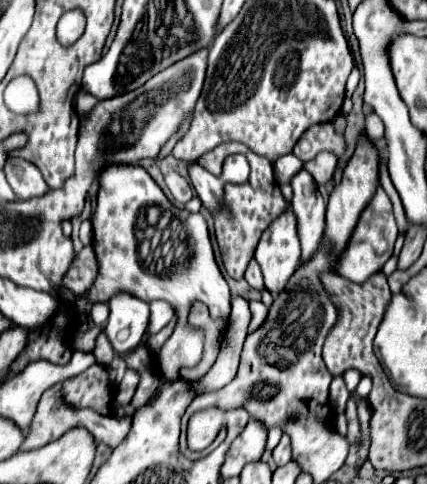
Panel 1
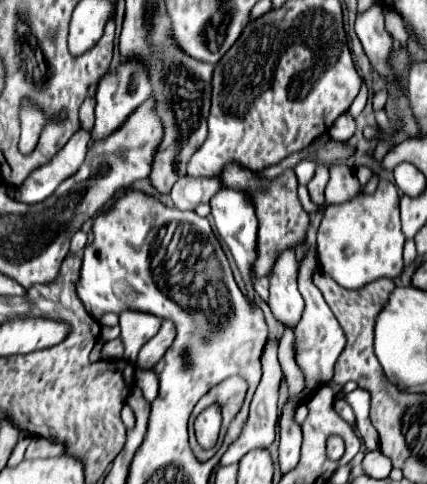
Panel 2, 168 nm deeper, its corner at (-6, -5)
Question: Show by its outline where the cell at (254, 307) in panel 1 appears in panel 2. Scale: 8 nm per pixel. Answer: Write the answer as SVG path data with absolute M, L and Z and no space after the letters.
M268 340L266 348L264 348L264 354L262 354L262 370L264 370L264 374L262 374L262 380L260 380L260 384L258 384L258 388L256 388L256 394L254 394L254 398L252 398L250 412L248 412L248 420L246 420L246 424L244 424L244 428L242 428L242 434L240 434L240 436L232 442L232 446L224 452L224 456L222 456L222 460L220 460L222 466L238 464L240 458L242 458L246 452L250 452L250 450L254 450L254 448L268 448L268 446L274 442L276 422L278 422L278 406L276 406L276 402L278 402L278 386L280 386L280 380L282 380L282 370L280 370L280 362L278 362L278 358L276 358L276 348L278 348L278 344L272 342L272 340Z

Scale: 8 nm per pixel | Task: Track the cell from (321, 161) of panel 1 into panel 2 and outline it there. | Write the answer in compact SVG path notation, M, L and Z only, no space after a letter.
M346 164L330 166L330 182L326 186L326 204L342 204L362 194L364 188L358 184L354 168Z

